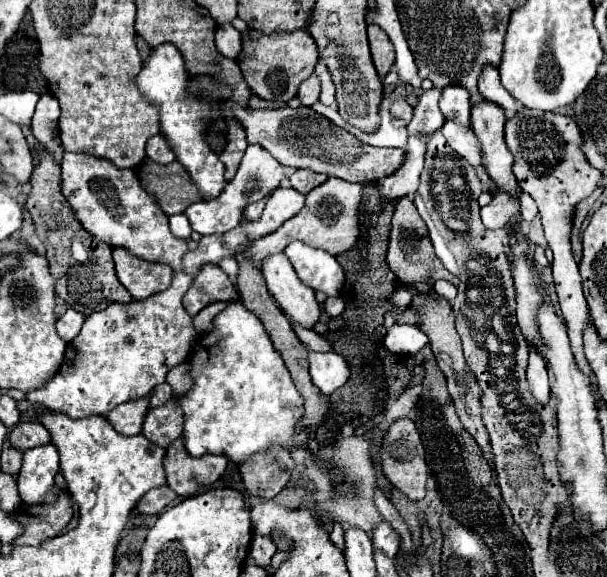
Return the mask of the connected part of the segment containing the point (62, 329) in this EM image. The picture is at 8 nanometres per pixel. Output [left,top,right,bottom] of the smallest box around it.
[56,308,85,343]

